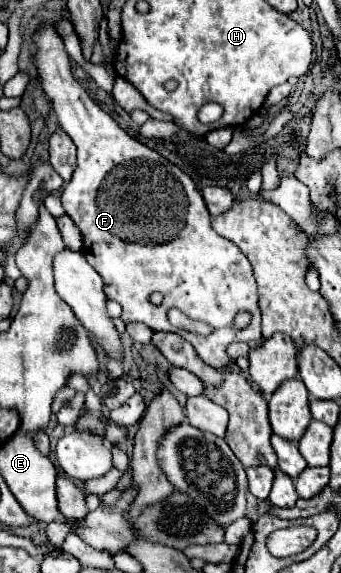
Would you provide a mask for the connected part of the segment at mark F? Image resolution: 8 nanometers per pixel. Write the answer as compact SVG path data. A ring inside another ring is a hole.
M42 23L36 27L36 31L32 33L32 43L36 45L34 65L42 89L48 101L52 103L60 127L70 135L70 139L78 147L78 167L70 183L66 183L62 189L62 205L82 231L82 253L102 277L104 293L108 295L108 299L120 303L120 319L124 323L144 323L152 331L178 333L194 345L200 359L204 359L204 363L208 363L210 367L230 367L234 363L234 359L230 359L226 353L226 347L230 343L256 343L262 339L260 309L256 303L256 283L246 255L232 241L220 237L210 227L210 213L206 209L202 193L196 189L196 183L182 169L158 155L154 149L142 145L138 139L124 133L118 123L88 97L84 87L72 77L70 57L64 49L64 41L50 23ZM154 291L160 291L164 295L164 301L158 307L148 301L150 293ZM172 307L176 307L194 321L204 321L212 325L214 331L210 335L200 335L170 325L168 311ZM240 311L248 311L252 315L246 329L234 329L234 317Z

